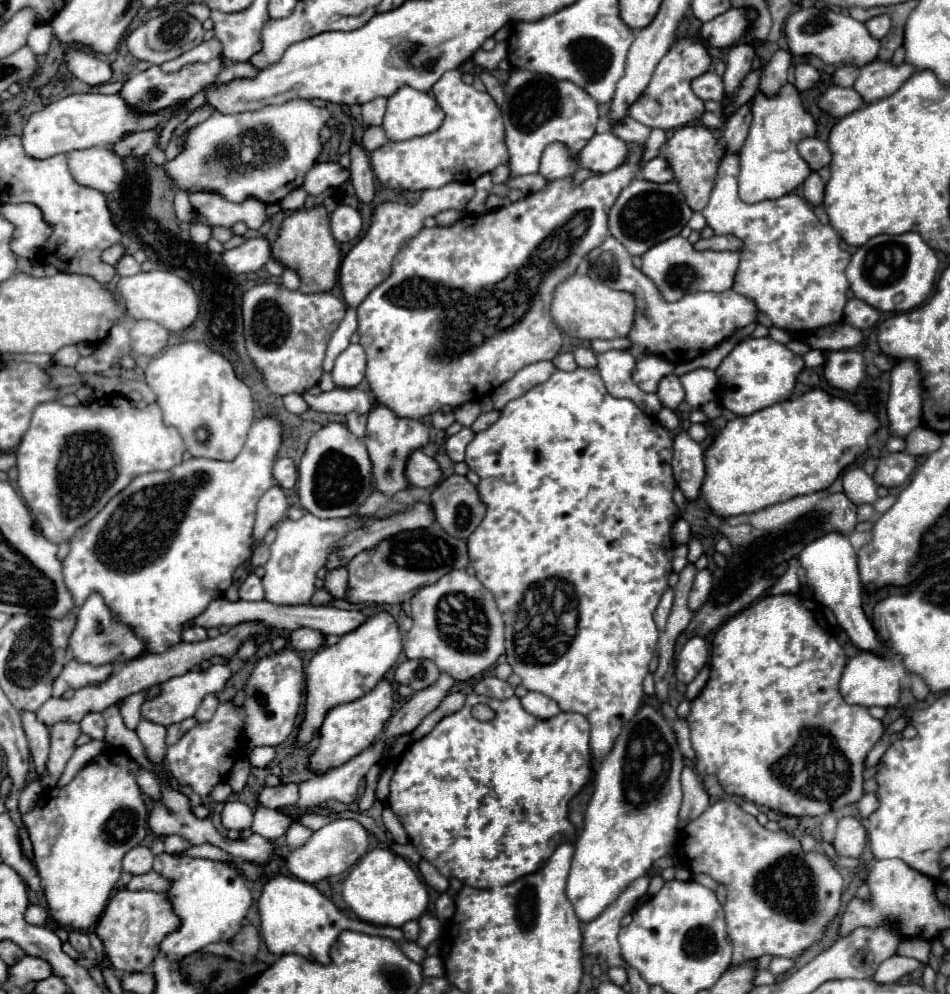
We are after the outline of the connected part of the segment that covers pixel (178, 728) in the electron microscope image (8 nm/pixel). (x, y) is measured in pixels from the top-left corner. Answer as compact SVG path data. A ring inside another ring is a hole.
M190 717L190 719L184 719L180 723L174 723L168 727L168 737L166 737L166 743L168 745L174 745L176 741L180 741L180 737L184 737L192 727L196 725L196 719Z

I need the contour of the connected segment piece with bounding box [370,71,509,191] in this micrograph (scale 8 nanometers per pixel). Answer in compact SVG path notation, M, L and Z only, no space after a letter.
M460 71L446 73L432 87L432 93L446 113L446 119L438 131L408 141L388 141L386 145L372 151L370 163L384 187L424 191L442 187L450 181L472 183L482 173L490 173L494 167L508 163L502 113L488 93L466 85L460 79Z

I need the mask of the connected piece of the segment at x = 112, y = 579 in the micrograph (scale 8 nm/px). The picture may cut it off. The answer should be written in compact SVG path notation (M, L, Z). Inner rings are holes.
M264 417L260 421L254 421L254 425L250 427L250 433L248 433L248 439L244 443L244 449L238 453L238 457L234 461L224 463L224 461L202 459L202 463L200 463L194 457L194 459L190 459L190 461L194 461L194 469L190 471L190 465L188 465L188 475L184 475L184 479L178 479L172 471L154 471L154 473L136 477L124 491L120 491L116 497L112 497L108 501L108 505L94 519L90 519L84 527L80 527L70 541L70 553L66 555L62 565L64 565L64 581L66 581L74 601L78 605L82 605L84 599L88 597L88 593L98 591L104 597L106 605L112 609L112 613L120 613L120 617L124 617L124 621L128 621L128 625L132 625L136 629L136 633L140 633L140 637L144 637L144 641L148 641L150 653L160 653L160 649L168 649L168 645L180 643L182 625L188 619L200 615L212 599L222 597L224 591L232 585L232 573L234 573L236 565L240 565L240 561L244 561L244 557L250 557L256 503L272 487L272 463L274 463L274 455L280 449L280 439L282 439L280 423L274 417Z

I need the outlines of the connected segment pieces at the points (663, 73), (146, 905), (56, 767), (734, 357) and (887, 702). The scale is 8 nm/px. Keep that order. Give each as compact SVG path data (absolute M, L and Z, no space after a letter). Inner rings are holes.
M698 37L676 39L668 53L658 63L650 85L644 89L642 97L630 107L628 115L650 129L680 129L692 121L698 121L704 113L704 101L700 101L692 91L692 79L704 75L712 65L712 57Z
M120 889L110 899L106 911L98 919L94 931L104 943L104 953L112 967L120 973L136 973L146 971L154 955L164 941L166 935L180 929L180 917L174 913L168 893L154 893L154 891L130 891Z
M56 723L50 729L50 759L48 759L48 777L40 779L40 785L52 789L62 775L68 759L76 751L76 739L82 735L78 723Z
M762 337L762 339L748 339L738 343L720 363L716 369L720 387L720 403L736 415L750 415L764 407L770 407L778 401L788 399L796 385L796 375L804 369L804 361L800 355L794 355L782 343Z
M862 651L846 663L842 679L840 679L840 693L842 693L844 701L850 705L892 707L900 697L900 681L904 679L904 675L906 675L906 669L898 655L878 657L874 653Z

